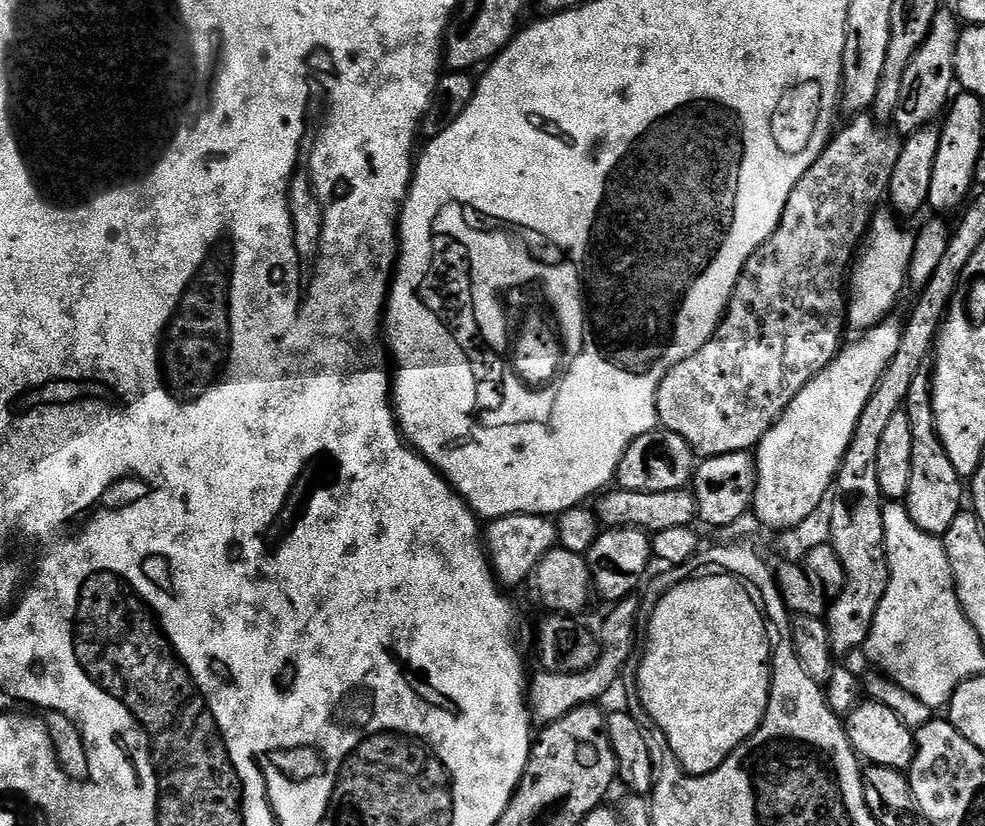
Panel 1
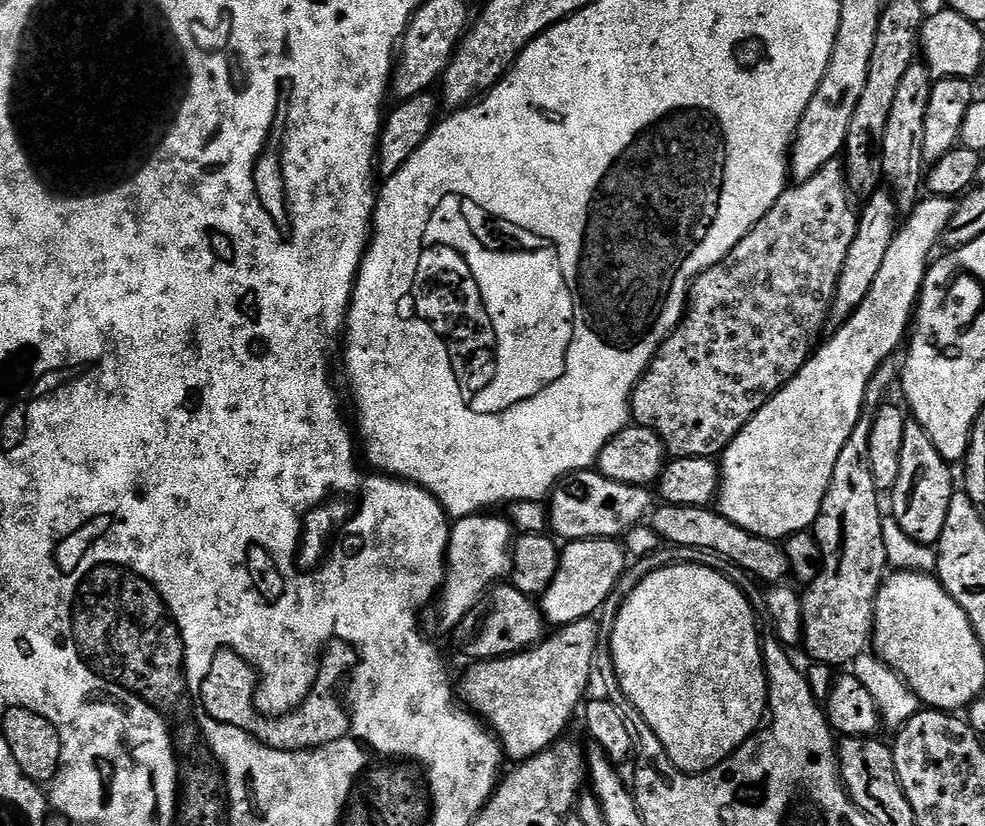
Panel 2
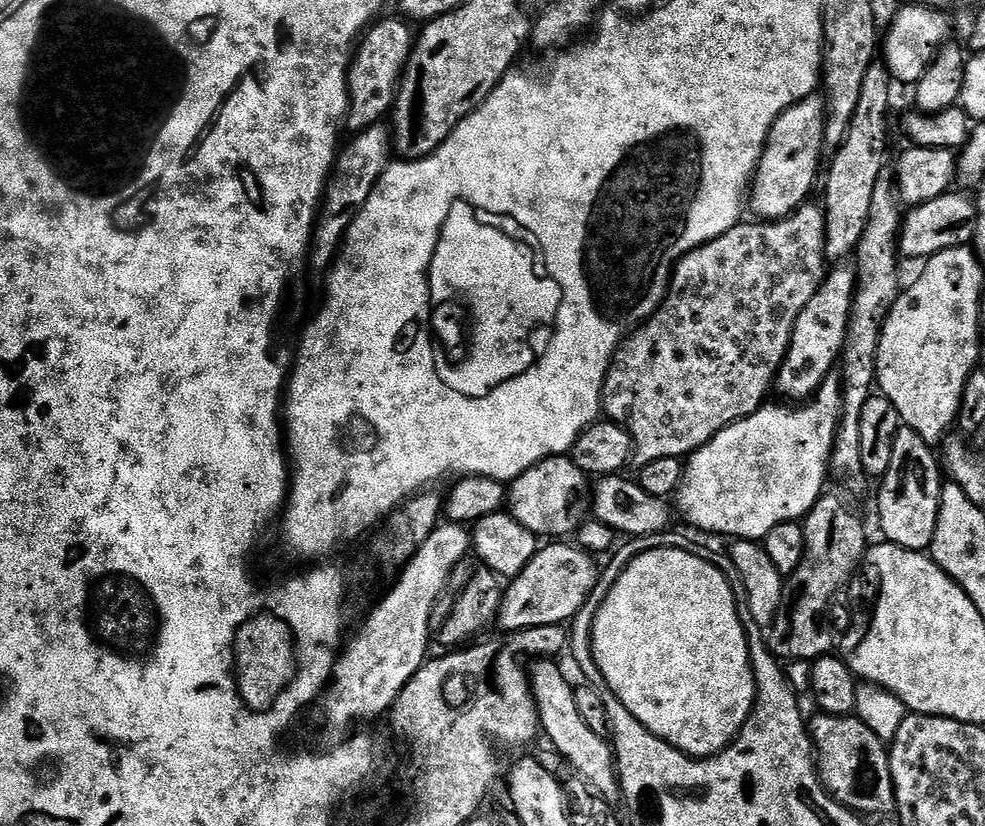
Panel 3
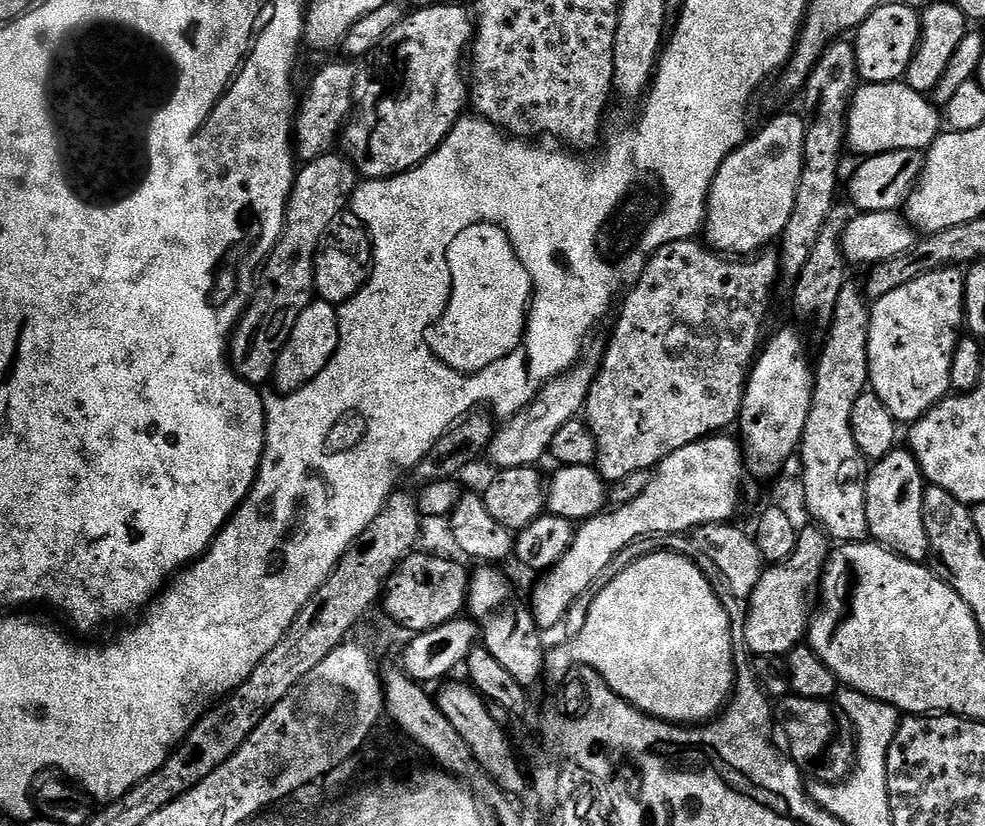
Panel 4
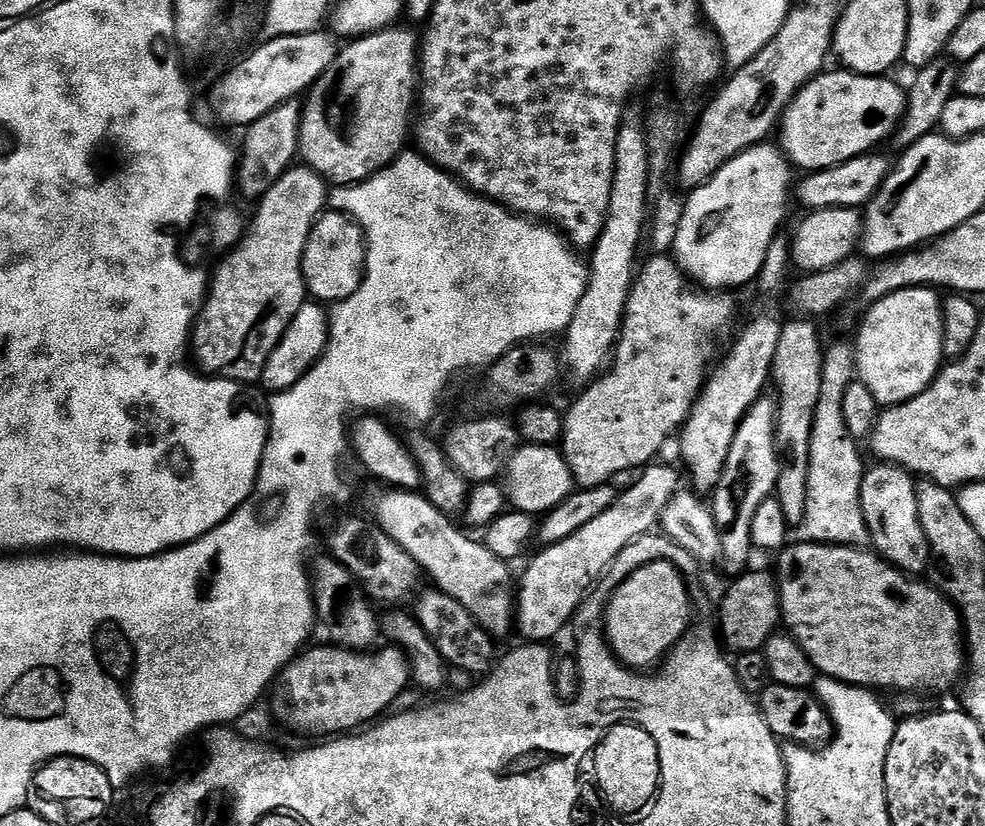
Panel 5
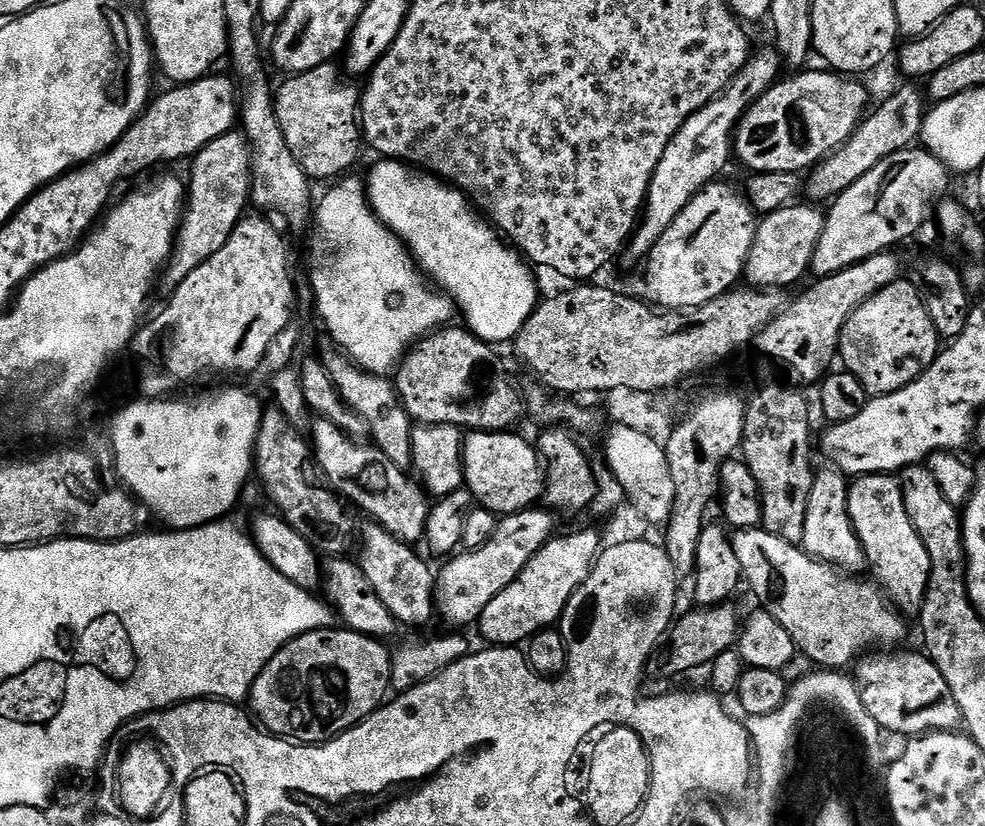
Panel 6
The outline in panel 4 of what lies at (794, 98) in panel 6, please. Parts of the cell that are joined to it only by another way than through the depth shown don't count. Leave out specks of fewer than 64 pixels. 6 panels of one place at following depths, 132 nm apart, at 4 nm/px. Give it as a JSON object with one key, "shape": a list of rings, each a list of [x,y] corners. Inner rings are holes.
{"shape":[[[906,82],[894,84],[861,83],[852,96],[852,105],[848,107],[847,147],[861,152],[861,157],[877,156],[894,150],[918,150],[924,152],[942,132],[942,112],[925,93],[914,90]]]}

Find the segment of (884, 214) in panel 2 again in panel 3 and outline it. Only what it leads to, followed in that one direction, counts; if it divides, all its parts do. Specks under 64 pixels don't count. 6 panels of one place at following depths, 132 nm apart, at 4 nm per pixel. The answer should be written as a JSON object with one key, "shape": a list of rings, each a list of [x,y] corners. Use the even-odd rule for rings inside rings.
{"shape":[[[840,262],[835,265],[836,268],[827,273],[823,282],[818,286],[818,290],[814,294],[814,298],[810,298],[810,302],[806,302],[806,310],[802,310],[802,314],[798,314],[798,322],[794,322],[794,330],[790,338],[790,346],[788,352],[784,355],[784,361],[780,364],[780,369],[776,375],[774,385],[775,391],[781,392],[788,402],[808,402],[815,397],[815,394],[821,386],[826,382],[828,376],[833,375],[835,366],[841,359],[844,351],[844,343],[846,342],[846,334],[848,333],[848,323],[850,322],[850,314],[852,313],[852,299],[856,293],[856,270],[851,263]]]}

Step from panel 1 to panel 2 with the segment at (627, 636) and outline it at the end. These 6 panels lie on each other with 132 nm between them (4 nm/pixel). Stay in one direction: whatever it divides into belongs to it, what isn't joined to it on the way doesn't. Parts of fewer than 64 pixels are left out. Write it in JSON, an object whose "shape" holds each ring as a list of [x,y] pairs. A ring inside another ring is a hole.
{"shape":[[[589,618],[586,620],[579,620],[573,624],[565,624],[559,629],[560,632],[557,636],[549,635],[547,638],[540,641],[539,644],[535,644],[533,648],[527,648],[524,652],[519,652],[513,656],[503,656],[497,660],[481,660],[479,662],[469,663],[469,668],[465,670],[464,677],[459,677],[458,680],[458,696],[462,701],[463,707],[467,711],[475,714],[487,727],[490,729],[493,736],[500,741],[500,747],[503,755],[512,759],[512,762],[523,762],[534,758],[539,752],[544,752],[546,749],[552,747],[557,740],[561,739],[565,735],[564,732],[568,728],[568,723],[572,720],[572,715],[577,715],[578,709],[585,703],[586,695],[584,691],[588,688],[588,683],[592,680],[592,663],[596,660],[596,647],[600,644],[600,628],[596,625],[595,619]]]}

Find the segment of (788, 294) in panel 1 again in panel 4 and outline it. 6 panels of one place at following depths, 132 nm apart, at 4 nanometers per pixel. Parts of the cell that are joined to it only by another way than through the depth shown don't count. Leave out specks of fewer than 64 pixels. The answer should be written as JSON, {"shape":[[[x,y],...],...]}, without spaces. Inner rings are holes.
{"shape":[[[696,238],[675,240],[659,248],[648,260],[642,279],[623,297],[624,309],[621,310],[620,317],[616,320],[616,329],[608,340],[604,361],[599,361],[596,380],[592,383],[586,405],[586,422],[596,439],[595,467],[605,482],[621,480],[637,470],[655,469],[667,456],[674,454],[674,450],[682,450],[682,446],[693,444],[713,434],[723,433],[731,424],[733,427],[739,421],[740,407],[748,386],[748,375],[766,340],[764,323],[767,322],[768,311],[772,308],[772,291],[775,290],[776,283],[781,283],[782,280],[780,257],[775,251],[764,250],[751,258],[729,258],[703,243],[700,245],[698,241]]]}

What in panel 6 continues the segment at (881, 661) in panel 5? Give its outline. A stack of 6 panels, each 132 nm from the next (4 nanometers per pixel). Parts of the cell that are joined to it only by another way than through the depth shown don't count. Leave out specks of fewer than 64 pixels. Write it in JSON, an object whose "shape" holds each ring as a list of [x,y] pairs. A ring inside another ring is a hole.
{"shape":[[[763,526],[741,528],[731,537],[741,577],[764,603],[763,611],[783,626],[797,649],[816,663],[813,665],[824,670],[844,670],[852,659],[867,653],[871,644],[880,644],[876,646],[884,650],[903,645],[900,643],[908,632],[905,617],[875,583],[867,584],[860,580],[864,578],[853,578],[833,565],[815,560],[803,547],[770,534]]]}

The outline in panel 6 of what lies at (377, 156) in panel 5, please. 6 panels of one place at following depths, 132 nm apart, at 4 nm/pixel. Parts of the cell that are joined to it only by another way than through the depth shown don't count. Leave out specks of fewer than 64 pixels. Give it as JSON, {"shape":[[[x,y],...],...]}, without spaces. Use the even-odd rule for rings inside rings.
{"shape":[[[335,63],[297,72],[285,80],[288,81],[274,92],[276,117],[278,126],[282,126],[282,134],[286,134],[290,154],[298,158],[298,166],[302,166],[305,174],[316,182],[332,182],[351,173],[360,156],[360,144],[362,148],[361,89],[347,84],[352,82],[345,79]]]}

